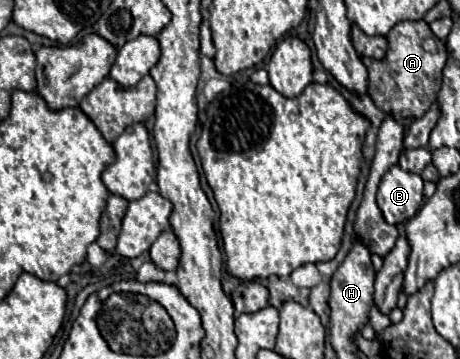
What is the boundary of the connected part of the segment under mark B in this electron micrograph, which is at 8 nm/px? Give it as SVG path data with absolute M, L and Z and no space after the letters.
M391 166L381 178L377 204L389 224L401 224L415 216L423 202L423 180L401 166Z

